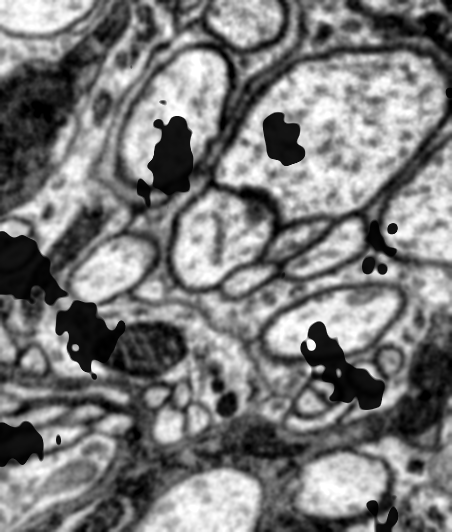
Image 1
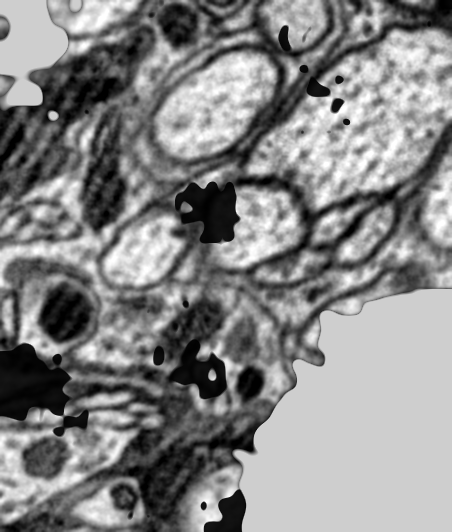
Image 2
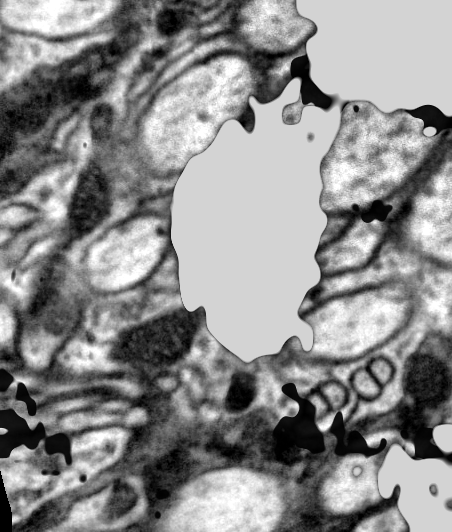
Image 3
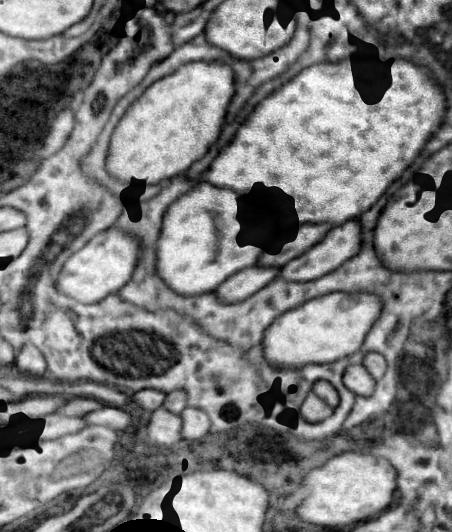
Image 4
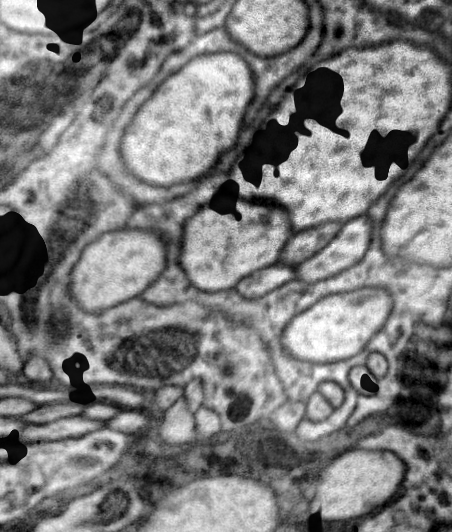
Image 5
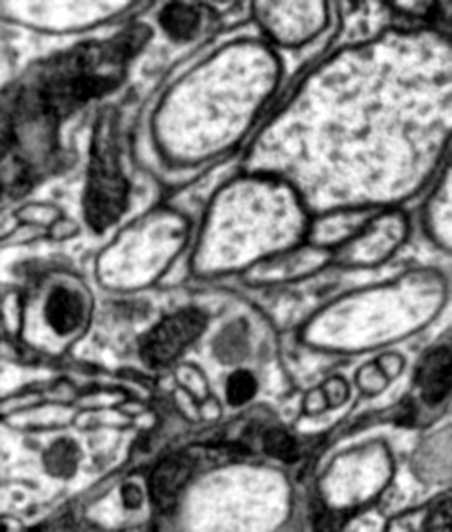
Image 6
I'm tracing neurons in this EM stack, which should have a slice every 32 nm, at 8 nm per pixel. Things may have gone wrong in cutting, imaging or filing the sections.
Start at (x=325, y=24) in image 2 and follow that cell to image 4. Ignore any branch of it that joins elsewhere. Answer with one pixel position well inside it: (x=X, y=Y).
(x=249, y=26)

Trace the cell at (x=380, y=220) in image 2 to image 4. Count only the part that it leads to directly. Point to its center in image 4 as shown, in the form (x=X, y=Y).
(x=344, y=242)

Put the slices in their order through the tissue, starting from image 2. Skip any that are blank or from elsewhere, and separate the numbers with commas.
2, 6, 3, 5, 1, 4

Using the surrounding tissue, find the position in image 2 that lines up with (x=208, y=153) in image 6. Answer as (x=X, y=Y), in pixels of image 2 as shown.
(x=199, y=157)

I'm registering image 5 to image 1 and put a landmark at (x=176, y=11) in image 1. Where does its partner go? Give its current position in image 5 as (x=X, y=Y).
(x=190, y=18)

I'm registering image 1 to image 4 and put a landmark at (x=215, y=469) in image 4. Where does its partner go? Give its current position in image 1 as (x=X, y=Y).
(x=212, y=467)

